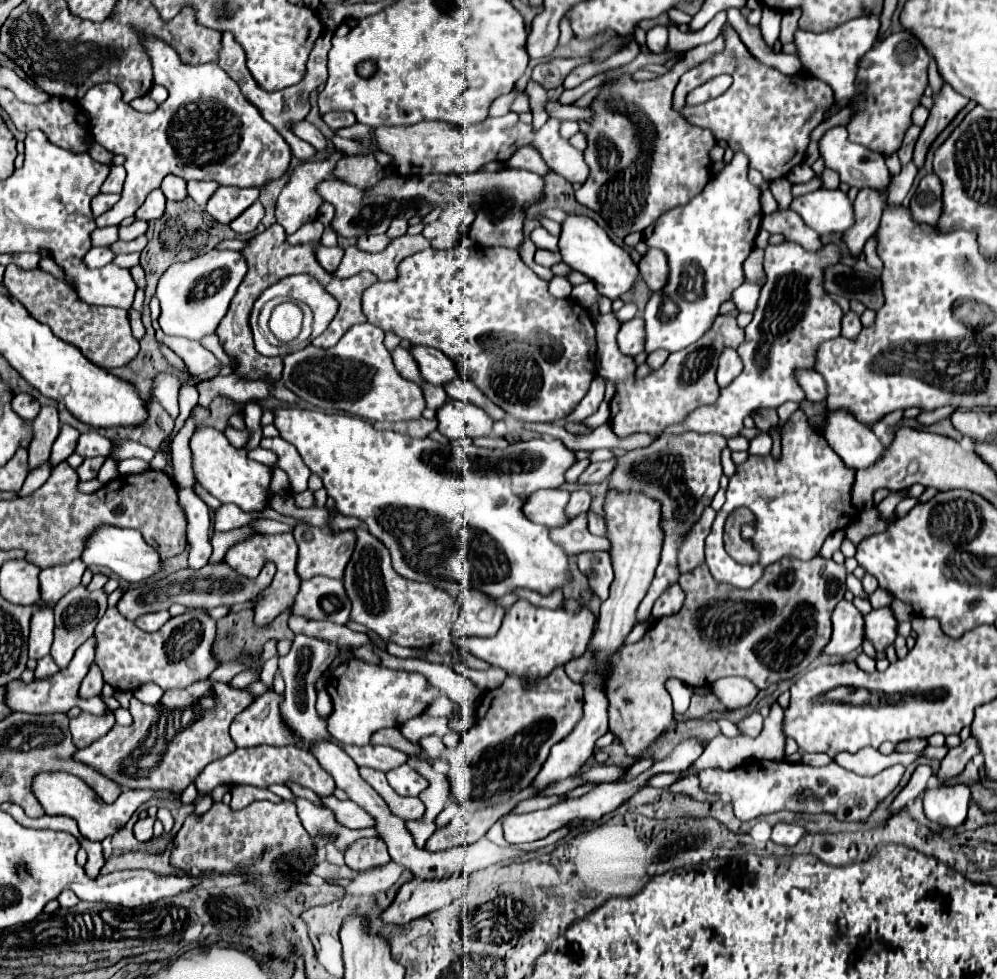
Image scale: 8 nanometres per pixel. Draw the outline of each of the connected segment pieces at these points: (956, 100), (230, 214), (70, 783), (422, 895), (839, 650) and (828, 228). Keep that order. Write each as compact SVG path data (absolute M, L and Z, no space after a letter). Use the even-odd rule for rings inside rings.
M943 86L941 94L935 98L935 106L931 110L931 116L915 144L915 152L913 152L913 164L917 168L923 168L923 162L925 162L925 156L927 156L927 150L929 146L933 144L933 140L947 128L947 124L965 108L969 100L963 98L961 94L957 94L955 90L951 90L951 86Z
M219 186L207 202L207 212L223 222L233 222L259 198L259 188L237 188L237 186Z
M39 772L35 774L33 782L31 782L31 792L33 796L39 800L39 804L43 806L43 810L47 814L65 814L77 820L79 830L85 838L89 840L105 840L107 836L113 836L121 826L125 826L125 822L131 818L131 814L139 808L141 802L147 802L155 796L163 796L169 800L175 800L177 796L173 794L155 794L153 790L123 790L123 794L117 798L115 804L105 804L81 778L65 774L65 772Z
M469 874L449 876L441 880L415 878L401 886L395 902L381 916L385 924L407 924L423 914L435 912L465 894Z
M841 600L833 612L833 636L825 646L827 654L849 654L861 646L865 622L853 602Z
M819 188L815 192L795 196L791 206L803 222L817 234L845 232L853 222L853 204L841 190Z

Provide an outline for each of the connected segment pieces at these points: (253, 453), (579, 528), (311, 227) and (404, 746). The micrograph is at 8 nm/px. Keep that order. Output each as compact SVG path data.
M255 448L255 450L249 450L249 458L265 464L265 466L273 466L273 462L277 462L275 454L271 454L271 450L265 450L265 448Z
M579 514L577 518L571 520L571 524L561 526L561 528L551 528L549 530L551 540L561 544L567 554L579 554L585 550L609 550L609 544L605 538L591 536L585 524L585 514Z
M313 220L313 222L305 224L299 232L291 234L291 236L289 236L289 242L291 242L291 244L307 244L307 242L317 240L321 234L323 234L323 224L321 224L319 220Z
M387 728L387 730L379 730L371 736L371 744L385 744L385 746L393 746L399 748L401 752L409 754L409 756L417 756L423 752L423 748L411 740L407 740L399 728Z

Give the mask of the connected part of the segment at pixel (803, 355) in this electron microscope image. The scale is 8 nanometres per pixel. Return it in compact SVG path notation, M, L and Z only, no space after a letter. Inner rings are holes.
M781 242L765 248L763 268L767 282L761 290L759 308L751 324L745 328L745 340L739 346L739 356L745 364L743 372L725 388L721 388L715 404L693 410L683 422L667 426L661 434L721 434L737 436L743 428L743 418L755 408L779 408L783 402L805 400L803 390L793 378L795 368L813 368L819 342L841 334L843 310L823 290L823 268L839 260L837 246L825 246L811 254L795 242Z

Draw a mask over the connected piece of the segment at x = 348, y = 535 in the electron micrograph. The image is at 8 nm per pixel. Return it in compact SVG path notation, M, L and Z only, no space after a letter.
M301 524L293 532L299 546L297 574L301 580L313 576L343 578L343 570L355 550L355 530L325 534L323 528Z

